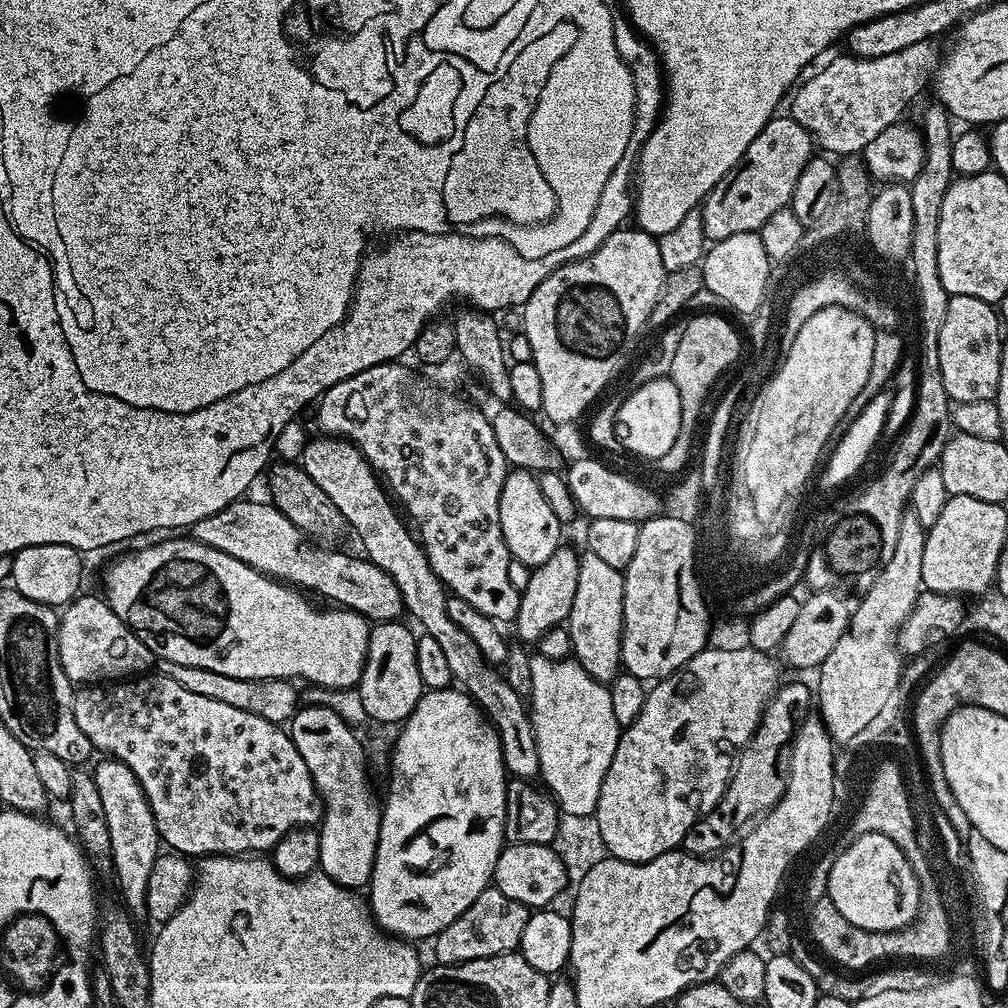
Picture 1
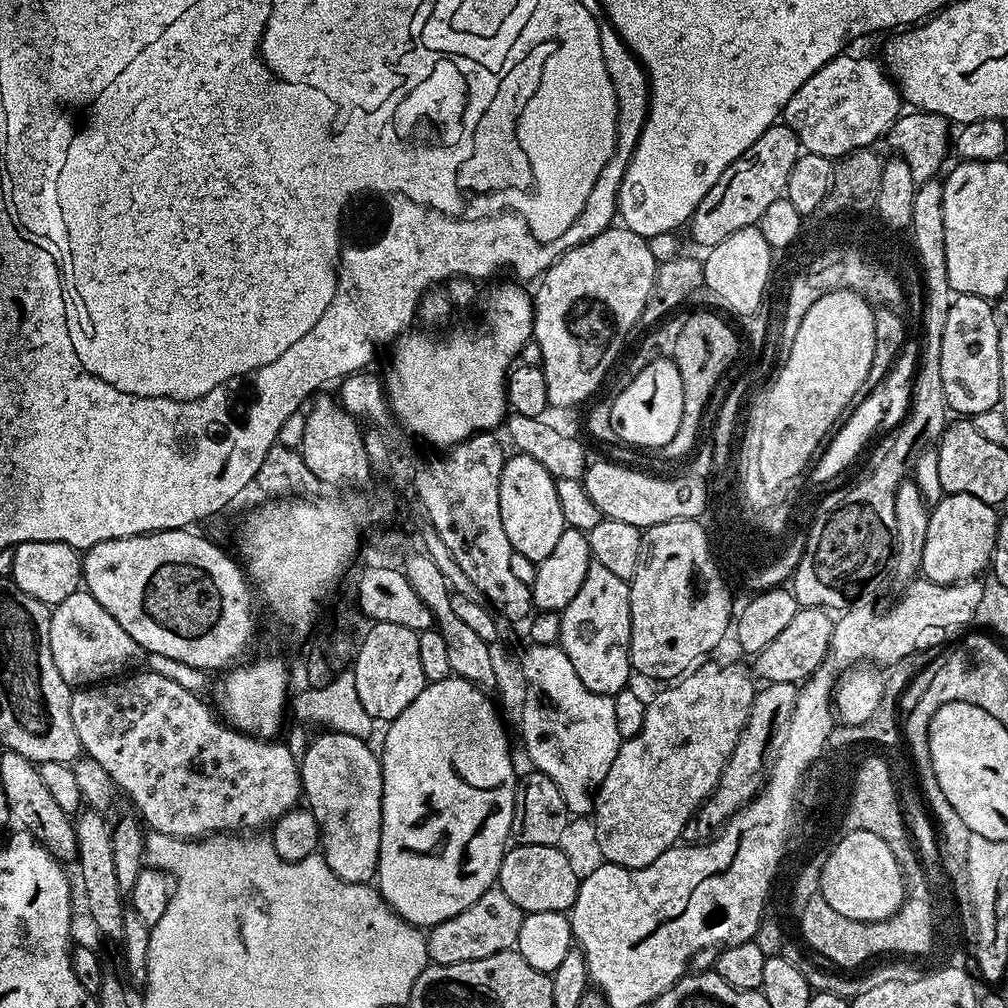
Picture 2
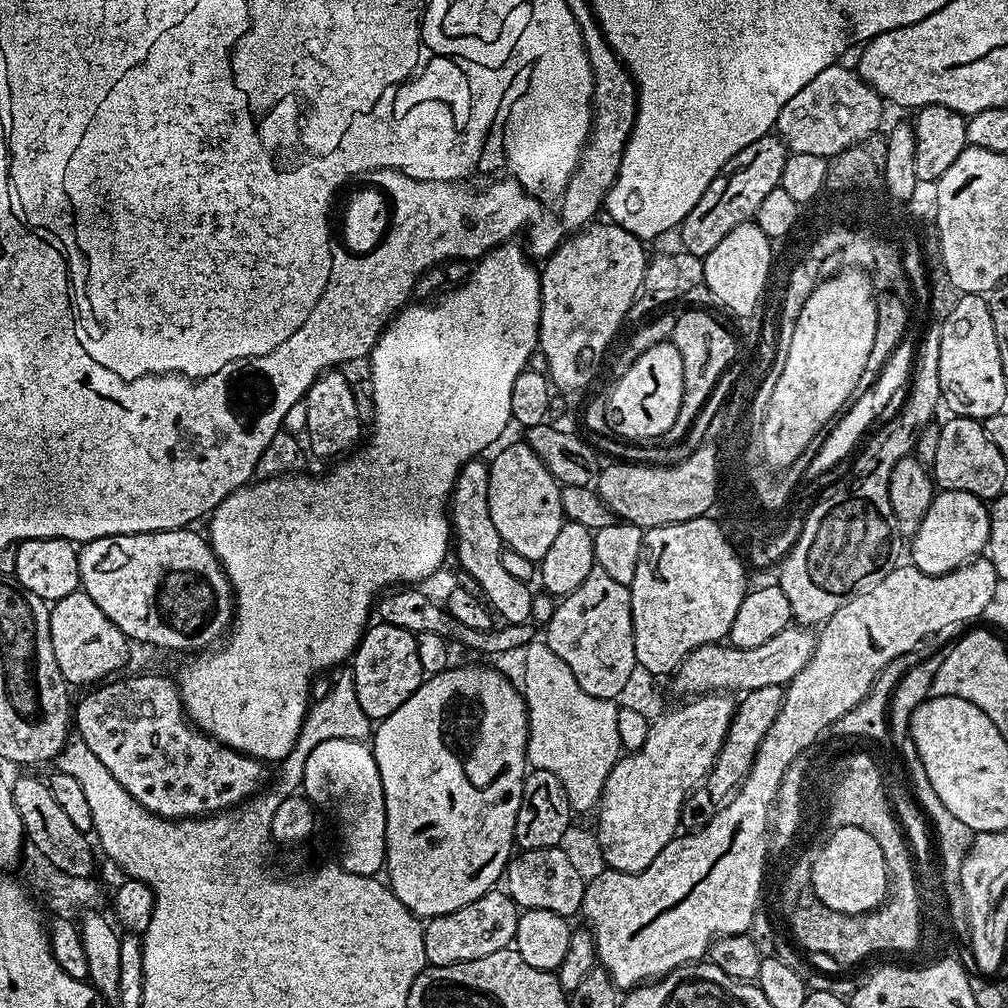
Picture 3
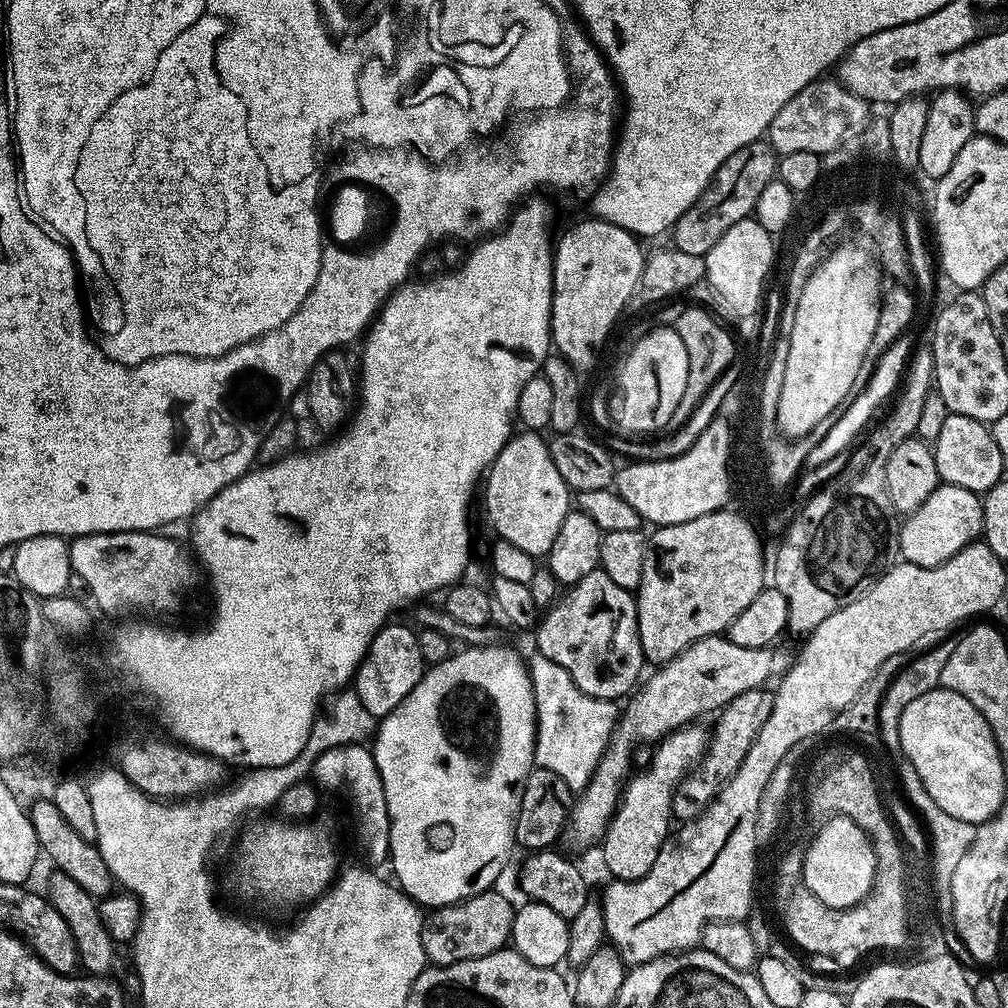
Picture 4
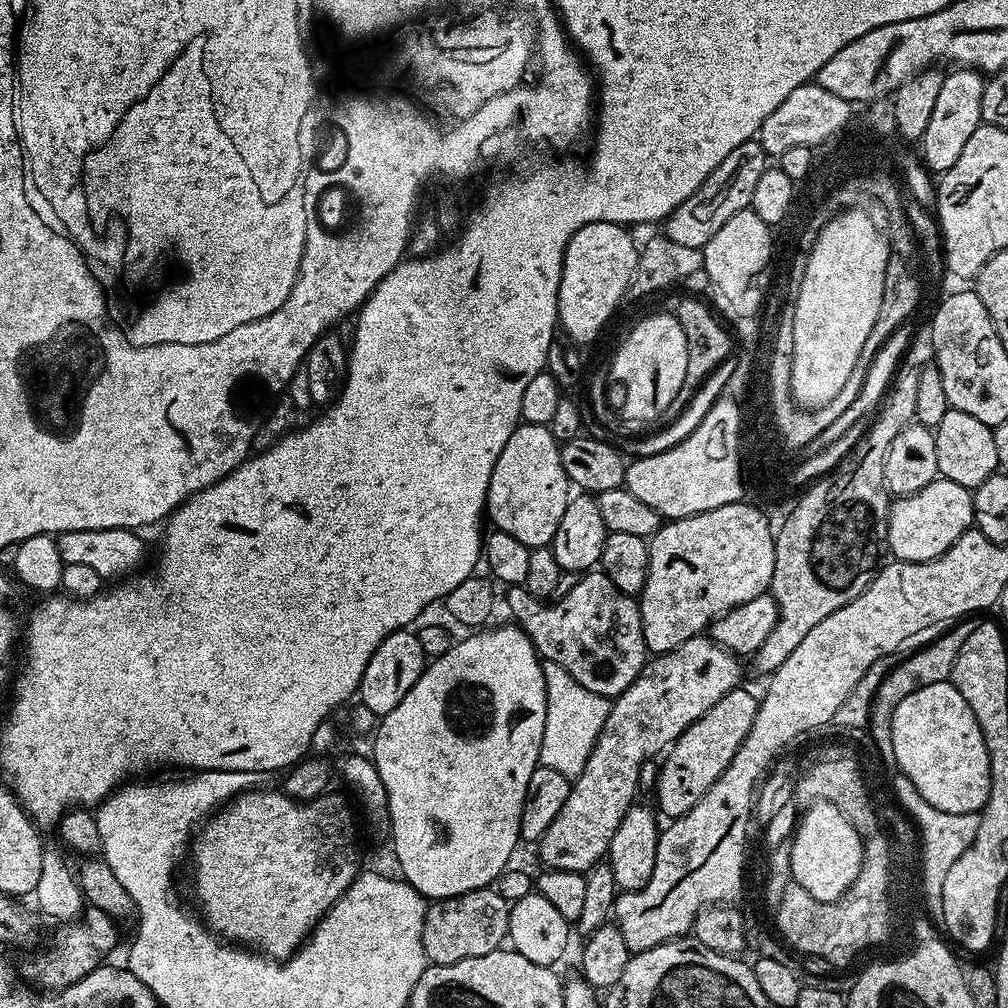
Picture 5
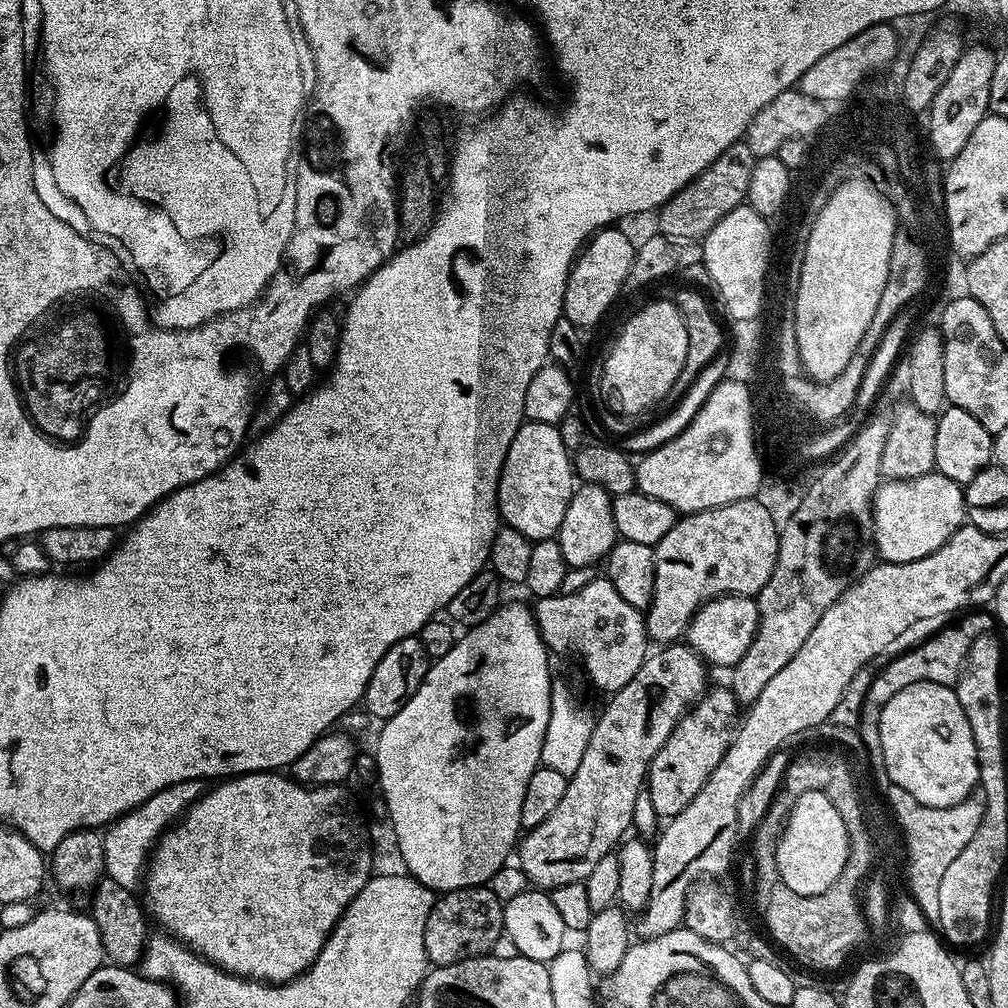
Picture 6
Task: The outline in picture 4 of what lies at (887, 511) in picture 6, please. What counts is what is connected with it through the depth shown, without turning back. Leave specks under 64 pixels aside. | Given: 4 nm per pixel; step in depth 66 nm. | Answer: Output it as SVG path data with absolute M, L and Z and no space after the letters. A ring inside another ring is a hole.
M940 483L934 490L934 494L930 494L930 498L926 498L926 502L922 502L922 506L918 506L918 510L907 513L905 520L908 521L903 521L900 524L900 556L907 563L927 568L933 568L950 558L954 558L954 554L958 554L958 550L973 543L983 533L980 501L981 497L977 493L966 490L962 486Z

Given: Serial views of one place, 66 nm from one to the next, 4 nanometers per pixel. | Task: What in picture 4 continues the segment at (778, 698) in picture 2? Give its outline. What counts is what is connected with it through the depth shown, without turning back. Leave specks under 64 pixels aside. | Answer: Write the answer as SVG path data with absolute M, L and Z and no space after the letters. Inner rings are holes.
M755 688L746 690L746 694L738 694L738 698L734 698L727 706L720 709L715 717L716 725L711 725L704 757L676 787L676 793L672 799L673 821L696 820L716 799L726 781L735 774L738 766L742 766L742 758L746 758L746 750L754 746L754 738L758 738L758 730L762 730L772 709L772 698L771 691Z

